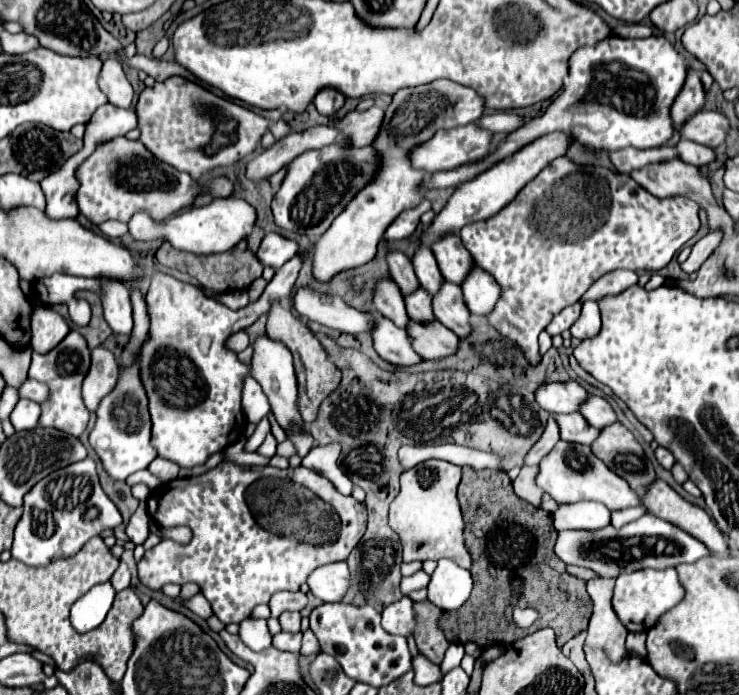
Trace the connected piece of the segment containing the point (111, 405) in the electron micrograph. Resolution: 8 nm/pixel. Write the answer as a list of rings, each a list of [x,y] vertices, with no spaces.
[[[136,362],[130,368],[120,370],[116,388],[100,402],[100,408],[96,412],[96,426],[90,432],[90,444],[100,456],[104,470],[116,482],[124,482],[130,474],[148,468],[148,464],[158,456],[158,452],[150,444],[148,398],[144,396]]]

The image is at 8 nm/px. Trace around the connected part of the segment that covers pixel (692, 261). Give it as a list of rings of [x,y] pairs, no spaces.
[[[720,232],[706,234],[702,240],[698,240],[698,242],[694,244],[692,252],[690,252],[690,258],[682,264],[682,270],[688,272],[688,274],[696,272],[696,270],[702,266],[702,262],[710,256],[710,250],[714,250],[716,242],[720,242]]]

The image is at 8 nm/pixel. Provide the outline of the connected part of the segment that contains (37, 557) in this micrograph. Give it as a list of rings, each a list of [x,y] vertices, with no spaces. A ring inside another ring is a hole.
[[[92,458],[70,464],[54,472],[52,480],[44,478],[24,498],[24,514],[14,530],[12,558],[28,566],[44,566],[56,558],[76,554],[92,536],[122,524],[122,516],[114,502],[104,494]],[[56,488],[60,494],[56,496]]]

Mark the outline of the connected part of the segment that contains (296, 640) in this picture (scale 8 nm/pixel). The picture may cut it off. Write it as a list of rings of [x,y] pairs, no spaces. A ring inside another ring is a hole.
[[[280,632],[280,634],[274,636],[272,646],[278,648],[278,650],[286,650],[286,652],[294,652],[294,654],[298,654],[298,652],[300,652],[300,646],[302,646],[302,632],[298,632],[298,634]]]

